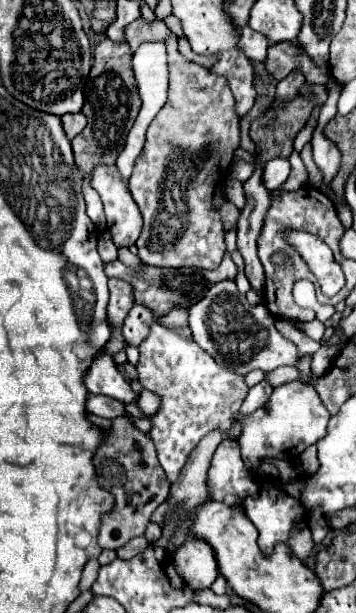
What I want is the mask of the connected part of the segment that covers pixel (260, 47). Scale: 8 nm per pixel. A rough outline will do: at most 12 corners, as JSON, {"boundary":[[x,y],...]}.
{"boundary":[[241,30],[239,46],[255,62],[265,62],[269,42],[251,32]]}

